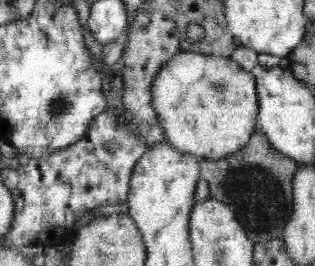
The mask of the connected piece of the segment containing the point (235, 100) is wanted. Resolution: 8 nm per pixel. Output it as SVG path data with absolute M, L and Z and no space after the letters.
M181 50L160 68L156 81L152 84L152 107L160 121L166 142L176 150L193 154L202 160L224 158L240 150L257 130L260 104L254 75L240 67L232 58Z

